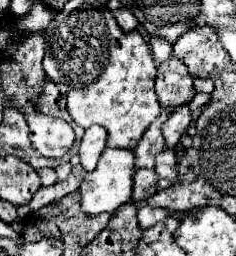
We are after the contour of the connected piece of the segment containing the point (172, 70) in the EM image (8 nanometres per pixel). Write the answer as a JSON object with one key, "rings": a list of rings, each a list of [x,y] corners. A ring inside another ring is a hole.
{"rings":[[[169,57],[157,67],[157,85],[155,85],[157,97],[161,101],[161,107],[179,107],[183,103],[189,103],[195,95],[193,89],[193,77],[187,71],[187,65],[177,59]]]}

